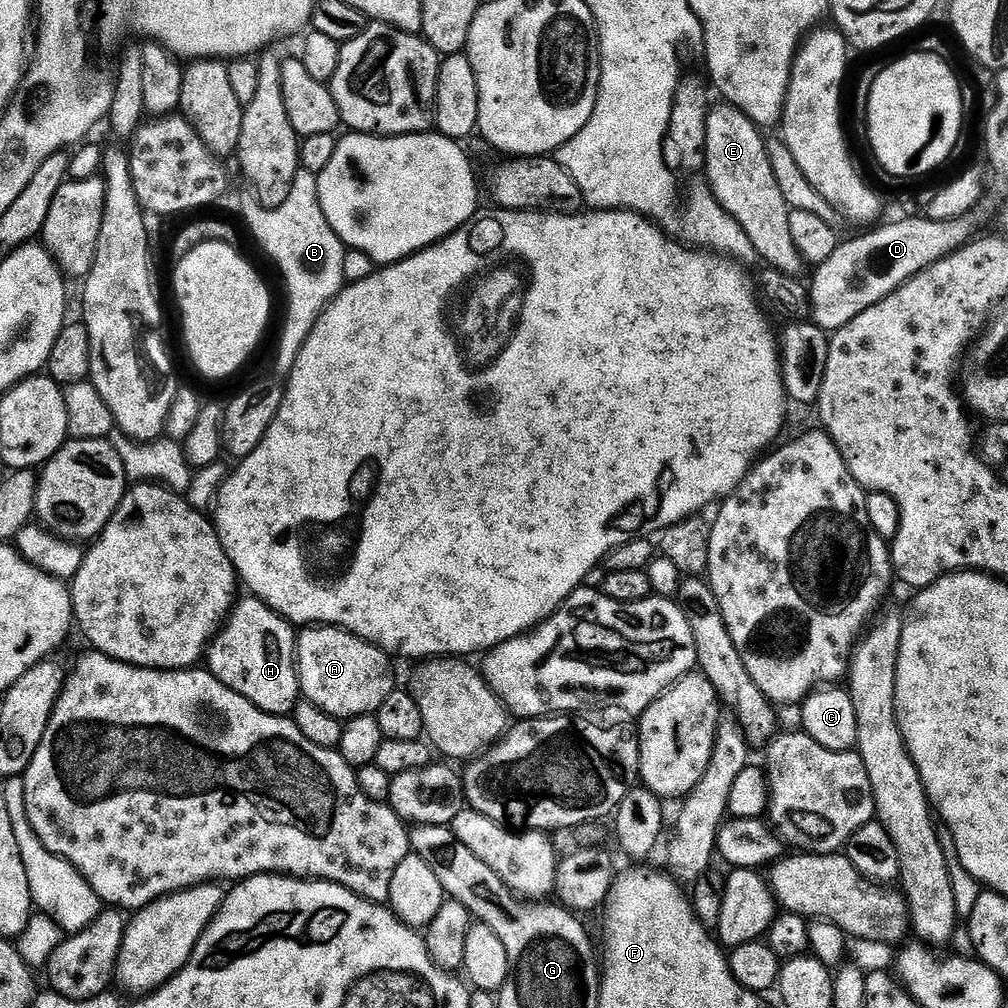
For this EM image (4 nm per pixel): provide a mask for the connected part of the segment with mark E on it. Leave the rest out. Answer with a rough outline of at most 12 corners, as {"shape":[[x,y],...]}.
{"shape":[[713,107],[706,183],[769,269],[806,268],[761,129]]}

